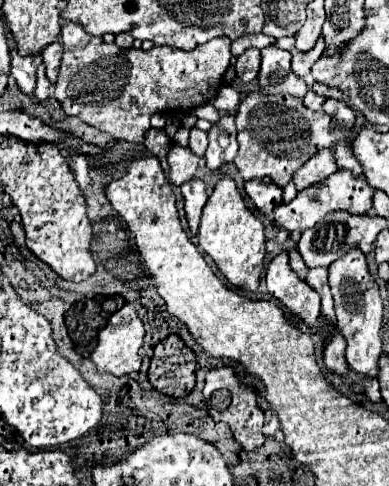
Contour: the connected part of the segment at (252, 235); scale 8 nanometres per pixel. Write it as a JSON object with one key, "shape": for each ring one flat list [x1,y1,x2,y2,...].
{"shape":[[227,174,215,184,213,192,209,194,209,200,203,208,197,240,233,286,239,286,251,292,257,290,261,270,263,270,263,260,267,254,263,224,259,222,257,216,253,216,247,210,243,196,239,194,235,182]]}

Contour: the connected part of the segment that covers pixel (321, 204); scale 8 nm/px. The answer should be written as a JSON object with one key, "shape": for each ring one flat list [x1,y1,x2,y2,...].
{"shape":[[341,170,341,172,335,172,335,176,329,176,327,182,313,184,311,188,297,192,297,196,289,204,281,204,279,208,275,208,273,222,287,232,293,232,293,230,303,232,305,228,315,226,327,212,345,210,351,214,367,214,371,206,373,206,373,188,367,184,367,180,363,176,355,178,351,176,351,172]]}

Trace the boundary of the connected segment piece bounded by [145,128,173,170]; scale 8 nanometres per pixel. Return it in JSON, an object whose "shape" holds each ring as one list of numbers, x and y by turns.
{"shape":[[149,128,149,132,145,134,145,148,157,156,157,160,161,162,161,168,167,170,167,152,173,146,173,140,165,134,165,130,157,130,157,128]]}

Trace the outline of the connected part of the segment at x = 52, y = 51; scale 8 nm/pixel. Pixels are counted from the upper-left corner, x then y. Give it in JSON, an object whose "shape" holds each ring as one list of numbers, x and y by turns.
{"shape":[[53,42,49,44,43,52,43,64,45,64,45,74,49,78,49,82,55,82,57,78,57,70,59,70,59,60,61,60,61,48,59,48,59,42]]}

